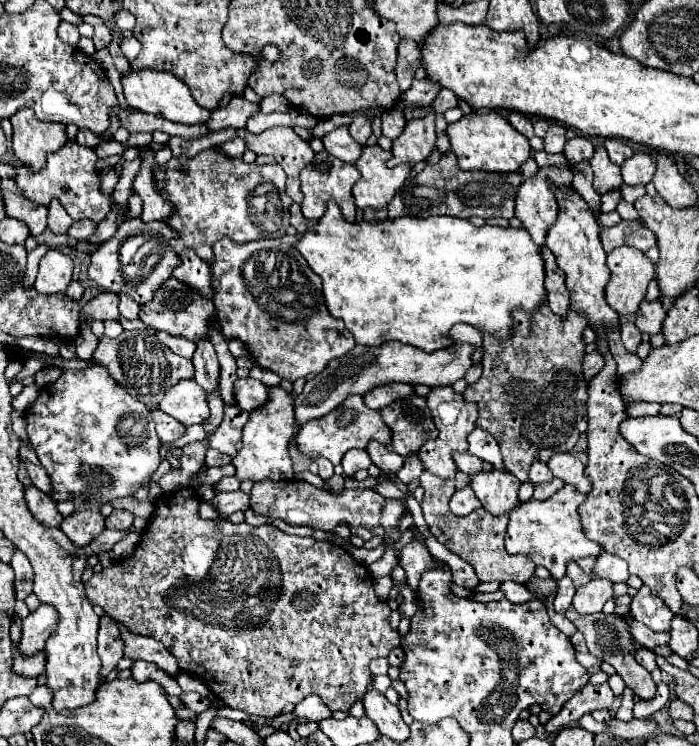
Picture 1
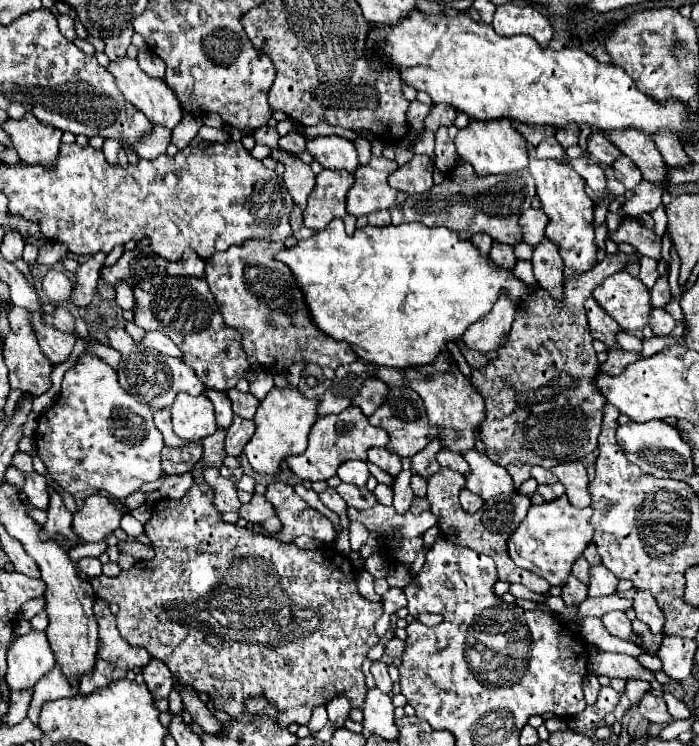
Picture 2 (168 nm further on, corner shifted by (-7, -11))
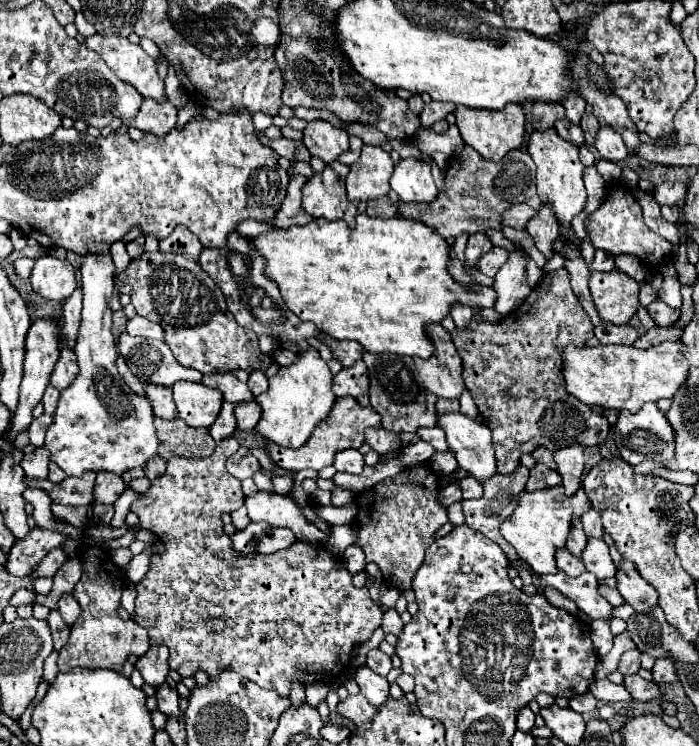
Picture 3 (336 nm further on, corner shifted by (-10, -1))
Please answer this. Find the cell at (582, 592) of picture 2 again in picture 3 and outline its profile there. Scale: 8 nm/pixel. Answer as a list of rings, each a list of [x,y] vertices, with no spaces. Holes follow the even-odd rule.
[[[557,549],[555,561],[557,561],[557,567],[561,571],[565,571],[569,577],[579,577],[585,571],[585,565],[583,565],[581,557],[571,555],[567,549]]]

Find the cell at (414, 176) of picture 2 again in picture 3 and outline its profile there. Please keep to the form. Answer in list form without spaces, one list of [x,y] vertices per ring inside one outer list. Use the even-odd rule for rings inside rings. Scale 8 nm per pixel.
[[[401,159],[395,165],[391,189],[403,203],[431,203],[439,195],[431,177],[431,167],[415,159]]]

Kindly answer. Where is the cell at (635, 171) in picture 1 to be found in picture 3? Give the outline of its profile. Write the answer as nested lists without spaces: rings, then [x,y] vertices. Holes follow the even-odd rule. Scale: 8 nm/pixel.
[[[601,127],[599,133],[595,135],[595,149],[603,159],[609,159],[613,163],[621,163],[629,157],[627,147],[623,143],[623,139],[619,137],[619,133],[615,133],[613,129]]]

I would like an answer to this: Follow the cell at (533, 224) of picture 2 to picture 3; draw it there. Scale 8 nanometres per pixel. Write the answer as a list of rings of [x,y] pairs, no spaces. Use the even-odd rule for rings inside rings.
[[[517,203],[501,213],[501,221],[503,221],[503,225],[515,227],[515,229],[525,229],[527,219],[533,215],[535,215],[535,209],[531,209],[527,203]]]

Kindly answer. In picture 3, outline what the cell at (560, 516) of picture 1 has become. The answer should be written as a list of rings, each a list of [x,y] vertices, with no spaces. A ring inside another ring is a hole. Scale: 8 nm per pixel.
[[[561,485],[533,493],[523,491],[519,493],[519,505],[515,507],[513,515],[501,523],[501,535],[517,551],[519,559],[523,559],[531,567],[533,573],[557,573],[555,549],[565,547],[571,529],[571,517],[573,515],[581,517],[587,509],[589,509],[589,499],[583,487],[571,497],[563,493]]]

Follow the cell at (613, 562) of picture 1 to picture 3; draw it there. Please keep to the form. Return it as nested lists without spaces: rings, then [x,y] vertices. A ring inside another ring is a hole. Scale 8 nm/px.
[[[587,539],[587,547],[581,553],[581,559],[587,567],[587,571],[595,573],[597,579],[607,579],[615,575],[615,565],[609,555],[609,547],[603,539]]]

